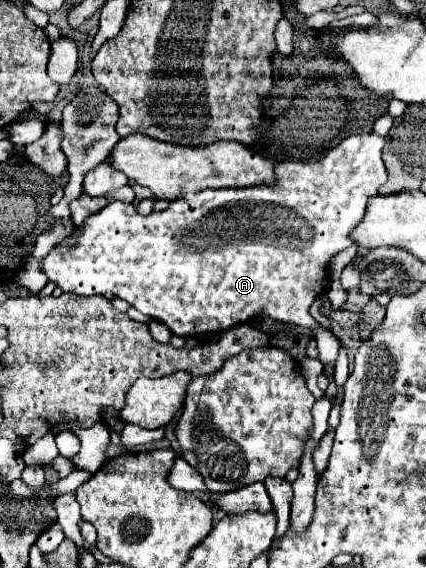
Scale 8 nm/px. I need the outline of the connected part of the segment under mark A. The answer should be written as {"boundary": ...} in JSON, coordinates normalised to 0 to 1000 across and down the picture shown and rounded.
{"boundary":[[[878,232],[817,239],[742,285],[676,282],[643,289],[638,324],[432,342],[404,352],[385,373],[357,373],[347,380],[329,380],[315,359],[263,356],[183,401],[178,437],[127,437],[99,458],[103,479],[150,514],[277,521],[333,553],[390,570],[408,592],[441,595],[526,585],[610,553],[667,570],[732,577],[746,632],[765,648],[779,648],[798,602],[723,546],[775,504],[770,461],[831,430],[822,412],[854,384],[864,349],[887,345],[887,331],[906,317],[897,257],[901,243]]]}

